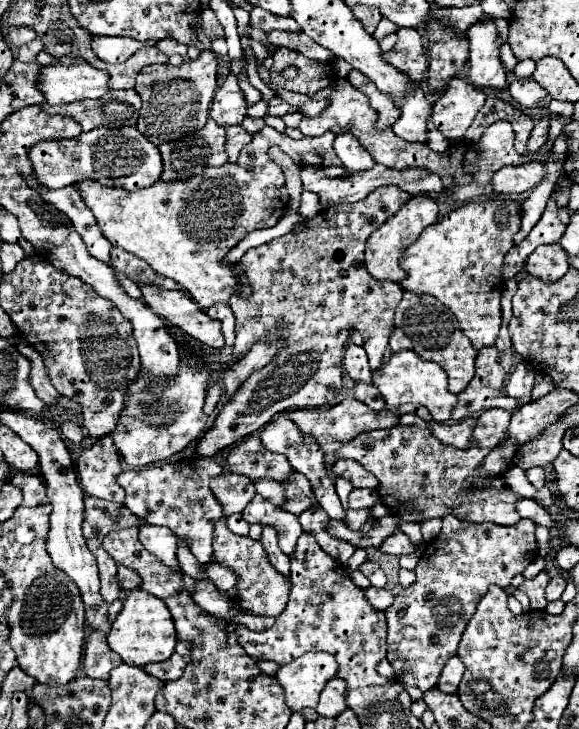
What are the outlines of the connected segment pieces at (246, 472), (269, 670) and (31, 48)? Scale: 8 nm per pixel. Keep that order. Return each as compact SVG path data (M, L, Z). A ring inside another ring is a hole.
M257 434L247 436L229 448L227 468L229 472L243 474L247 478L271 478L277 482L283 482L283 478L287 478L287 470L293 470L283 454L263 450Z
M255 658L255 664L257 664L257 668L259 668L263 674L267 674L267 676L275 676L277 670L281 668L277 662L271 662L271 660L267 660L267 658Z
M33 40L33 42L27 42L23 44L19 50L17 50L17 60L21 62L35 62L35 56L43 50L43 42L41 40Z

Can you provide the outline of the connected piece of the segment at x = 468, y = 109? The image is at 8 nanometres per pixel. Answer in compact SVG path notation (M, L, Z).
M453 76L433 106L433 124L449 140L465 138L465 132L483 102L485 94L481 90L475 90L475 86Z

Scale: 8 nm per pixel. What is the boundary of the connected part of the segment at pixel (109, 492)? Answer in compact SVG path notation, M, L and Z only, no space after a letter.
M105 436L105 442L97 442L83 450L77 460L77 474L85 494L111 502L123 502L125 498L123 488L115 482L115 476L121 470L121 456L111 436Z

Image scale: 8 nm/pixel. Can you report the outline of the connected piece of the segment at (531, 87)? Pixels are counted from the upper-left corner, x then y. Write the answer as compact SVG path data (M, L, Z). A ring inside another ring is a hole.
M515 80L509 84L511 98L522 107L538 106L539 102L547 96L547 90L543 90L537 82L529 80Z

